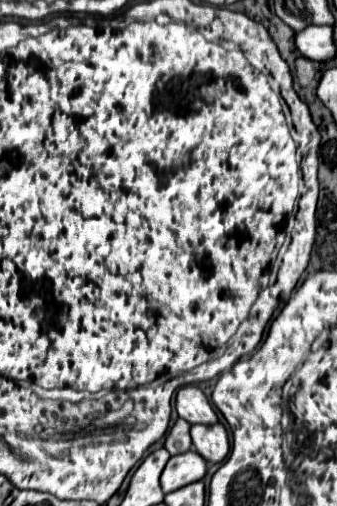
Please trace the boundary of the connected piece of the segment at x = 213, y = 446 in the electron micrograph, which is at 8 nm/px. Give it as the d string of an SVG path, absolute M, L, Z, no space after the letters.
M192 425L190 429L192 445L194 449L208 461L208 463L220 463L228 451L228 435L224 425Z

